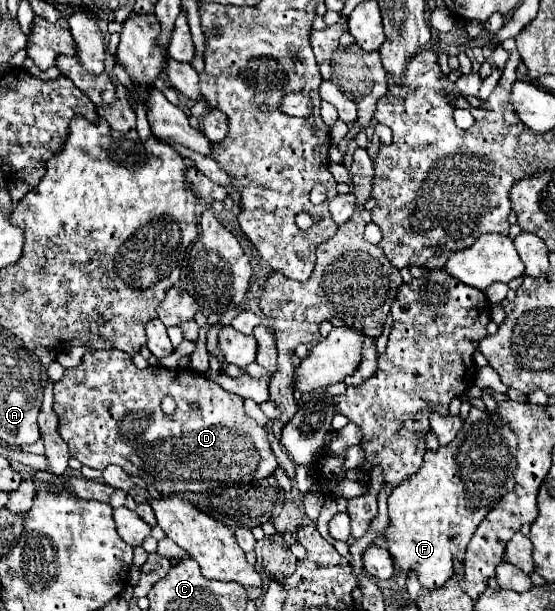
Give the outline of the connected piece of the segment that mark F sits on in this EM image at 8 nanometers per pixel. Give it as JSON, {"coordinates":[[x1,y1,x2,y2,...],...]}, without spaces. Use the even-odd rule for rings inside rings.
{"coordinates":[[471,406,469,418,463,424,465,428,455,436,453,442,441,446,439,450,427,450,423,456,421,468,401,482,393,494,389,496,389,530,387,530,387,544,389,552,395,560,397,570,409,572,411,568,419,574,419,582,425,588,439,588,453,576,453,558,463,560,467,544,471,542,477,526,483,522,487,512,499,502,503,494,509,494,515,486,515,450,517,450,517,436,507,422,499,418,497,410,479,410]]}

